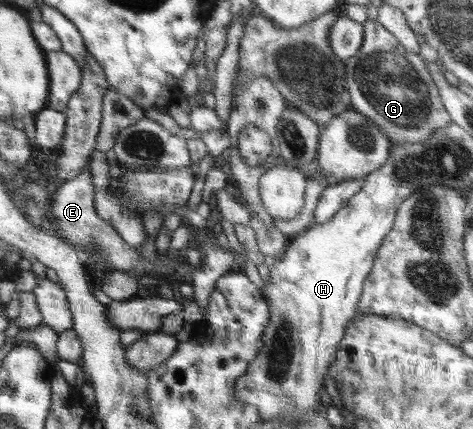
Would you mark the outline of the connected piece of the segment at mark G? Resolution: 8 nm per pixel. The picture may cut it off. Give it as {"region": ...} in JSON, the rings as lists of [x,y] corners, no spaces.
{"region":[[[367,20],[363,28],[364,40],[360,50],[344,61],[350,100],[352,100],[351,108],[366,116],[368,120],[372,120],[378,128],[382,128],[382,132],[392,143],[414,145],[428,139],[432,131],[450,125],[450,115],[444,109],[442,99],[438,95],[438,87],[426,67],[426,60],[421,55],[407,51],[400,41],[377,20]]]}

